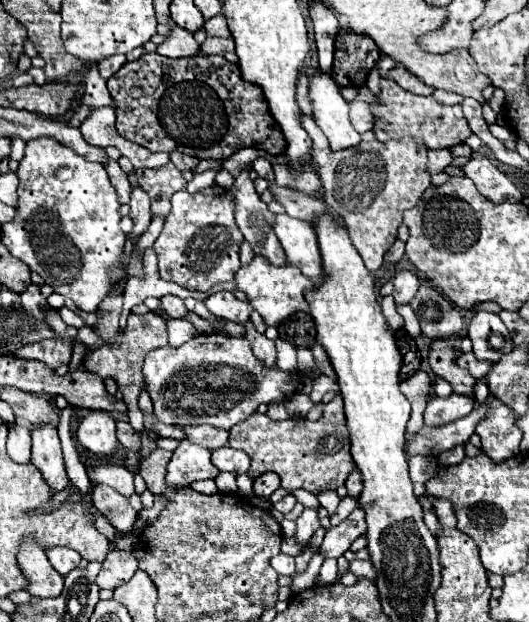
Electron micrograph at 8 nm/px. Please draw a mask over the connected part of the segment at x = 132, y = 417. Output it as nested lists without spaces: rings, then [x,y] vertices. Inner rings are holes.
[[[147,312],[147,314],[131,314],[127,318],[127,326],[123,330],[123,338],[121,342],[117,344],[111,344],[111,346],[101,346],[97,350],[93,350],[87,360],[85,360],[85,368],[101,378],[115,378],[117,380],[117,386],[119,386],[119,392],[123,394],[123,402],[127,404],[129,412],[129,422],[135,430],[143,430],[143,412],[139,410],[137,406],[137,398],[139,398],[139,392],[143,390],[143,360],[145,360],[145,354],[149,354],[149,350],[157,350],[161,346],[167,344],[167,330],[165,330],[165,320],[155,314],[155,312]]]

